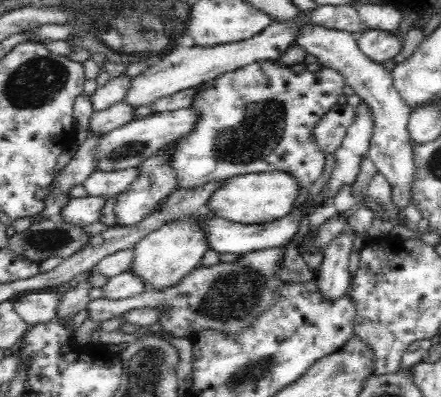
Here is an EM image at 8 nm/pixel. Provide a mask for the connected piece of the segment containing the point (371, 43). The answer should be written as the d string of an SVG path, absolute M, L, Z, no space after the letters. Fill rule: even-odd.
M365 28L362 33L356 34L356 43L367 58L376 63L385 63L399 54L405 40L399 33L387 33L379 29Z

